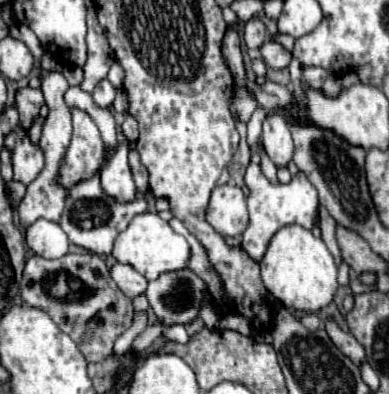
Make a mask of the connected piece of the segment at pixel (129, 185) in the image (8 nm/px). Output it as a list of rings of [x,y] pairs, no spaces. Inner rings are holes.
[[[117,126],[116,133],[117,149],[114,157],[100,173],[100,185],[108,197],[114,197],[116,201],[126,203],[136,199],[136,185],[134,185],[128,162],[129,141],[123,135],[120,126]]]

